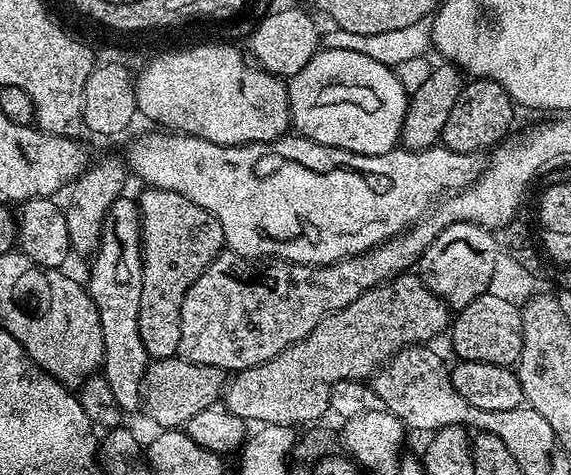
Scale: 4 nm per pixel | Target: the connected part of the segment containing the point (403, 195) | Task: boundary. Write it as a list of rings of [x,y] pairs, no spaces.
[[[159,133],[163,135],[143,135],[125,154],[125,162],[130,174],[135,175],[147,187],[157,189],[169,189],[173,193],[181,193],[193,201],[193,205],[201,205],[221,225],[223,242],[230,250],[236,251],[239,255],[248,256],[256,261],[286,261],[289,263],[300,263],[306,267],[324,267],[327,263],[336,263],[342,259],[348,259],[354,255],[364,255],[372,251],[377,245],[381,245],[386,239],[392,239],[402,231],[412,227],[417,220],[422,219],[433,204],[440,197],[448,193],[454,193],[470,183],[479,175],[481,170],[481,159],[478,154],[466,155],[450,151],[442,145],[426,147],[423,151],[408,151],[396,149],[384,155],[362,155],[361,153],[349,153],[340,147],[330,147],[313,142],[312,139],[305,139],[298,133],[288,133],[280,139],[274,139],[268,143],[246,143],[240,147],[226,147],[217,145],[213,141],[205,141],[201,137],[184,135],[182,133]]]

